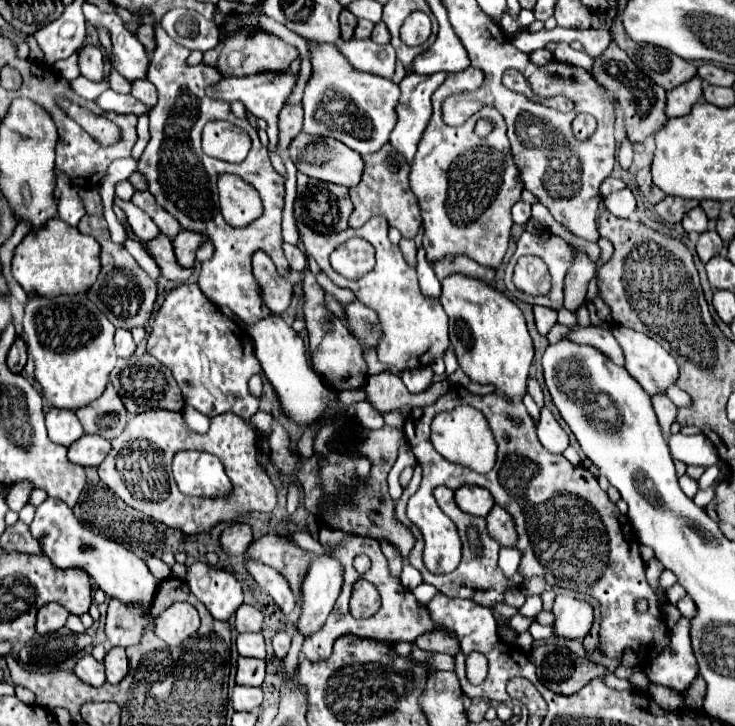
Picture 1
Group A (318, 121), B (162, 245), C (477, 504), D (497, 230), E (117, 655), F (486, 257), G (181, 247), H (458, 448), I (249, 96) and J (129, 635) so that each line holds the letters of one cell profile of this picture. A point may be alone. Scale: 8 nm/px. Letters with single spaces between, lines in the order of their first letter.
A
B
C
D F
E
G
H
I
J

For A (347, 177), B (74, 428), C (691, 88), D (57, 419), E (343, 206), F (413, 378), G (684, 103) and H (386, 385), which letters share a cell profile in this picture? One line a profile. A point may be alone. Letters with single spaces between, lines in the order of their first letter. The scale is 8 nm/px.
A
B D
C G
E
F
H

